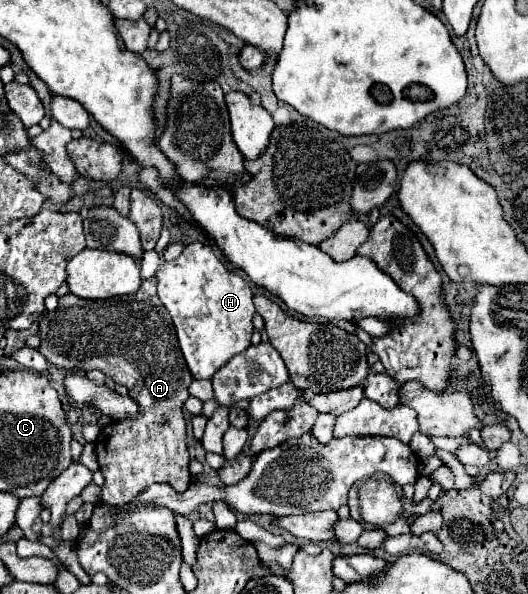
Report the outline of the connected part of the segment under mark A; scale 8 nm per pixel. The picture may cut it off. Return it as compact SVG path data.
M155 277L145 279L141 289L133 295L113 297L105 301L87 301L67 293L65 297L59 299L57 311L45 313L41 317L39 339L41 345L37 351L55 367L71 373L87 373L91 369L99 369L115 383L125 385L131 397L139 403L141 409L139 419L112 422L100 431L95 441L99 465L105 477L103 501L109 505L123 505L125 501L131 501L139 491L157 481L169 483L175 491L185 491L191 483L191 473L189 473L189 453L185 441L185 419L181 409L185 399L189 397L189 385L193 381L193 375L189 373L185 359L181 357L173 321L157 297L157 279Z

